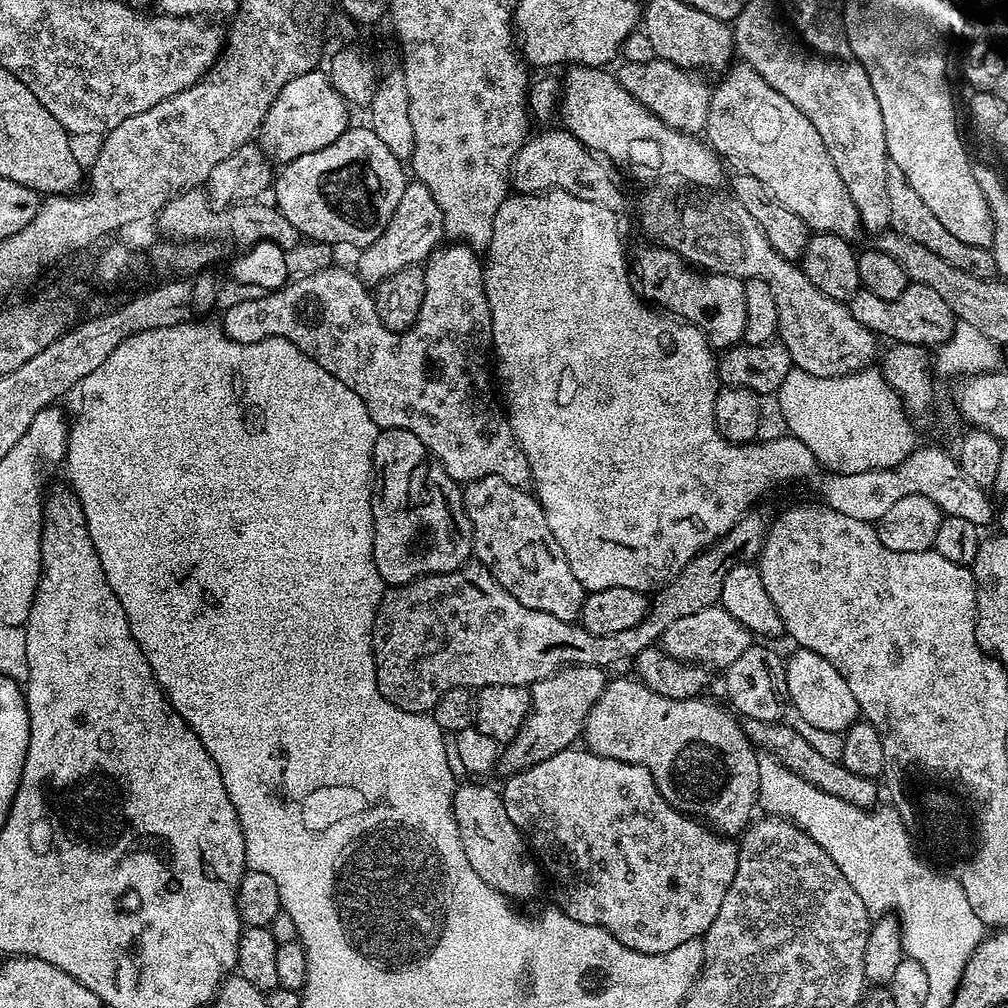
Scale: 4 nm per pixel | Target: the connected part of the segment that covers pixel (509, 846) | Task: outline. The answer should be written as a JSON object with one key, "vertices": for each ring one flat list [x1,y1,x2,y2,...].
{"vertices":[[484,782,466,783,457,787,452,799,452,809,458,822,462,850,466,850,470,866,478,870,478,878,482,878,482,882,494,886,494,890,508,897,509,901,530,899,540,888,542,872,525,837,516,829,514,822,510,822,503,795,497,789,495,792,494,789,487,788]]}

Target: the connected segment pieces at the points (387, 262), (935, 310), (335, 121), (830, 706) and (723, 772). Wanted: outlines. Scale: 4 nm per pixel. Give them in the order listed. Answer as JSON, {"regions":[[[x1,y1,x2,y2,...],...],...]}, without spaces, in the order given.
{"regions":[[[417,180,409,181,402,192,402,199,391,215,386,230,365,247,358,255,357,275,369,286,380,284,398,270,421,265,430,257,444,238,441,208,434,201,426,186]],[[909,283,908,288,893,300,878,298,878,294,861,290,852,295,847,306,854,318,858,318,862,326,866,326,866,330,870,330,877,338,884,339,885,336,888,342,920,344,927,350,932,350,945,344,952,336,954,317,950,306,946,306,946,302,942,302,942,297,930,290,930,286]],[[327,71,307,72,290,81,282,94,278,94,258,133,258,145,270,161,280,160,281,165,289,164,294,158,302,158,302,154,314,154,314,150,330,146,330,142,348,131,348,111,348,101,334,90]],[[800,648,786,660,786,682,788,683,788,698,794,712,805,721,807,727,817,728,843,734,848,727,857,723,860,707,850,694,850,686,846,686,846,678,838,674,838,670,824,656,814,654,810,650]],[[635,678,609,679,602,702,598,702,598,708,593,708,594,716,588,716,592,719,590,738,594,742,593,753,598,754,600,750,600,756,604,756,608,752,618,752,618,760,646,766,670,806,693,818,702,817,713,829,732,836,732,828,743,833,749,827,752,811,758,808,757,749,745,734,741,721,727,707,719,708,714,701,704,699,675,700,654,694,654,690]]]}

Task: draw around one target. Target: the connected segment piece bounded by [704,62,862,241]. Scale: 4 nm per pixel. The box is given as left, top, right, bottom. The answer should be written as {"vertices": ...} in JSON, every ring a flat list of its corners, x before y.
{"vertices":[[746,62,733,63,717,80,720,81,712,88,710,110,706,114,704,127,712,151,729,165,732,163,743,175,758,178,768,193,782,206,786,206,786,210,798,214,798,218,802,218,802,222,806,222,813,233,829,232,851,241,852,235,861,231,860,215,854,206,854,198,850,198,850,190,846,190,846,182,842,182,842,174,838,174,838,166,834,166,826,150,826,142,818,126,814,126,790,102,790,98,782,98,782,94,778,94,778,90,774,90,774,86,770,86,770,82,766,82,762,74,758,74,758,70]]}

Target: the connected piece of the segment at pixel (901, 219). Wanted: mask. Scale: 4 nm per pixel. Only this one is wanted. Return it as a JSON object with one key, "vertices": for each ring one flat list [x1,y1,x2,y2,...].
{"vertices":[[890,159,886,162,886,194,890,198,888,223,891,231,926,246,926,250,932,250,934,254,938,254,938,258,944,258,946,262,950,262,950,266,966,274,974,274,974,278,991,280,997,275,992,249,982,246,966,246,966,242,954,238,954,234,950,234,950,230,946,230,946,226,942,226,942,222,938,222,934,214,930,214,930,206,926,206,926,202,918,198,914,186,906,182,906,174,902,174,900,167]]}

